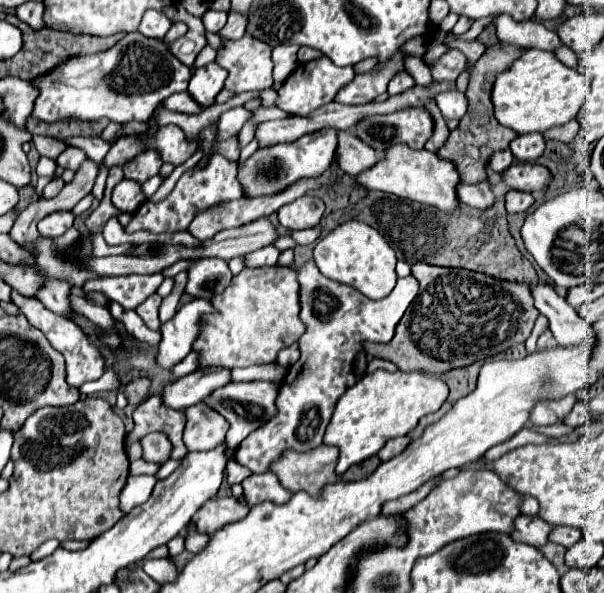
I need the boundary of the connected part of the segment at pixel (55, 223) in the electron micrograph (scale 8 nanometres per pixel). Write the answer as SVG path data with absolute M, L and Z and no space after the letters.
M54 212L44 220L40 220L38 230L40 230L40 236L44 238L56 238L56 236L62 236L72 224L74 224L72 212Z

